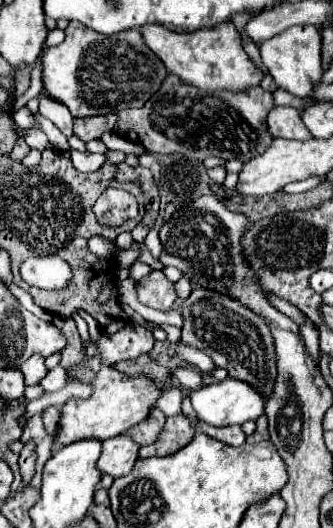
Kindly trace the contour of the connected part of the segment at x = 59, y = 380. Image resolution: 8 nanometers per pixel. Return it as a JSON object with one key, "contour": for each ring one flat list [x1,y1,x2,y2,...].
{"contour":[[61,365,49,370,42,379,40,385,45,391,56,391,62,389,67,383,67,373]]}

